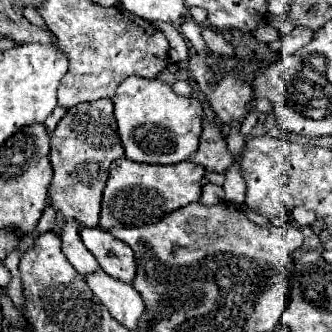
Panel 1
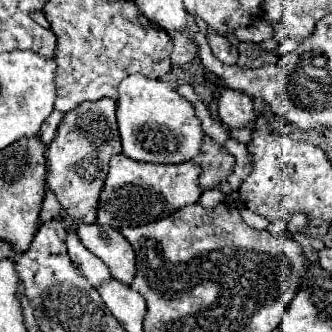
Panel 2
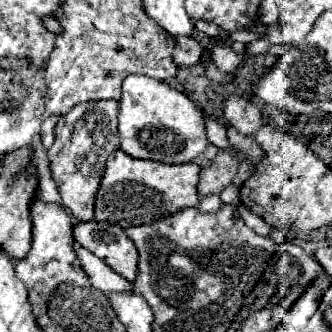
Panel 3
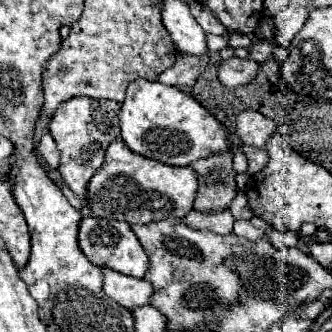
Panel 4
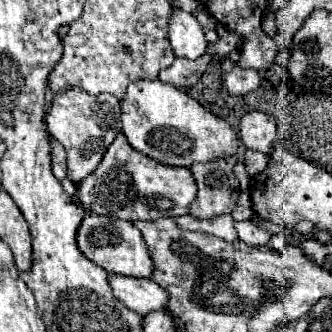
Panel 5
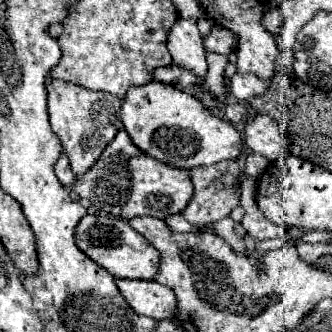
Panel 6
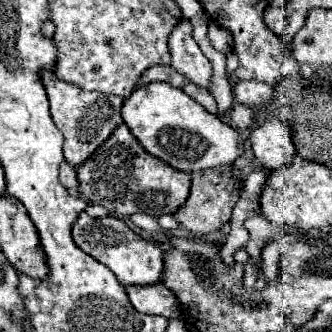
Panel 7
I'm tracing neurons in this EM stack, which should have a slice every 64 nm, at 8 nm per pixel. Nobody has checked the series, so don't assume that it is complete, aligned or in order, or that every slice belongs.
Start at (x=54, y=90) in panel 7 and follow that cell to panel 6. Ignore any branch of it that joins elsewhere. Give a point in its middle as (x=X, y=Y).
(x=86, y=121)

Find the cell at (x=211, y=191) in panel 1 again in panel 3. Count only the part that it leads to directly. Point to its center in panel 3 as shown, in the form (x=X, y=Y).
(x=214, y=204)

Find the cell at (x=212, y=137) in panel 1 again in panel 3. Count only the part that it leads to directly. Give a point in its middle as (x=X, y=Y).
(x=218, y=168)

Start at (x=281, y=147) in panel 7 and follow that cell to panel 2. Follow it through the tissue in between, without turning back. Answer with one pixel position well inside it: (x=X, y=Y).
(x=236, y=110)

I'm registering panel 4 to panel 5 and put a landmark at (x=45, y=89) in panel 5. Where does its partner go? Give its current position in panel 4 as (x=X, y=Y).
(x=45, y=89)

